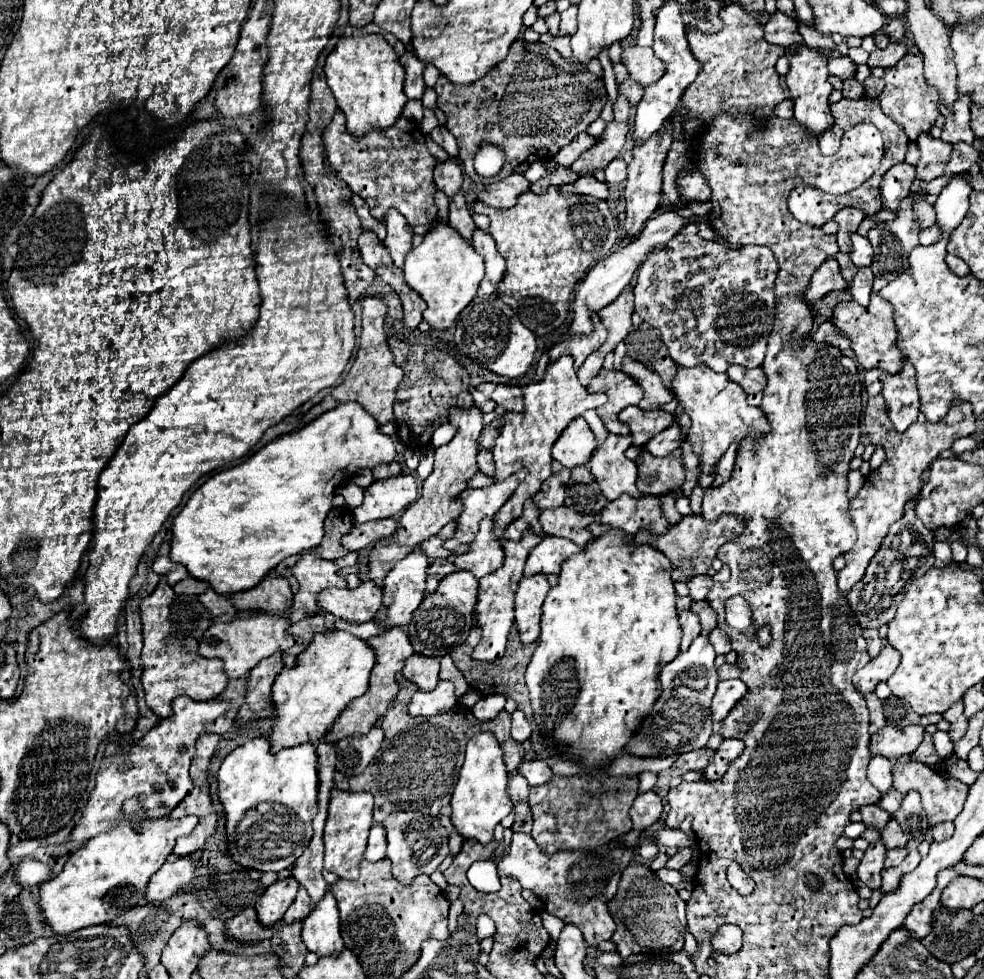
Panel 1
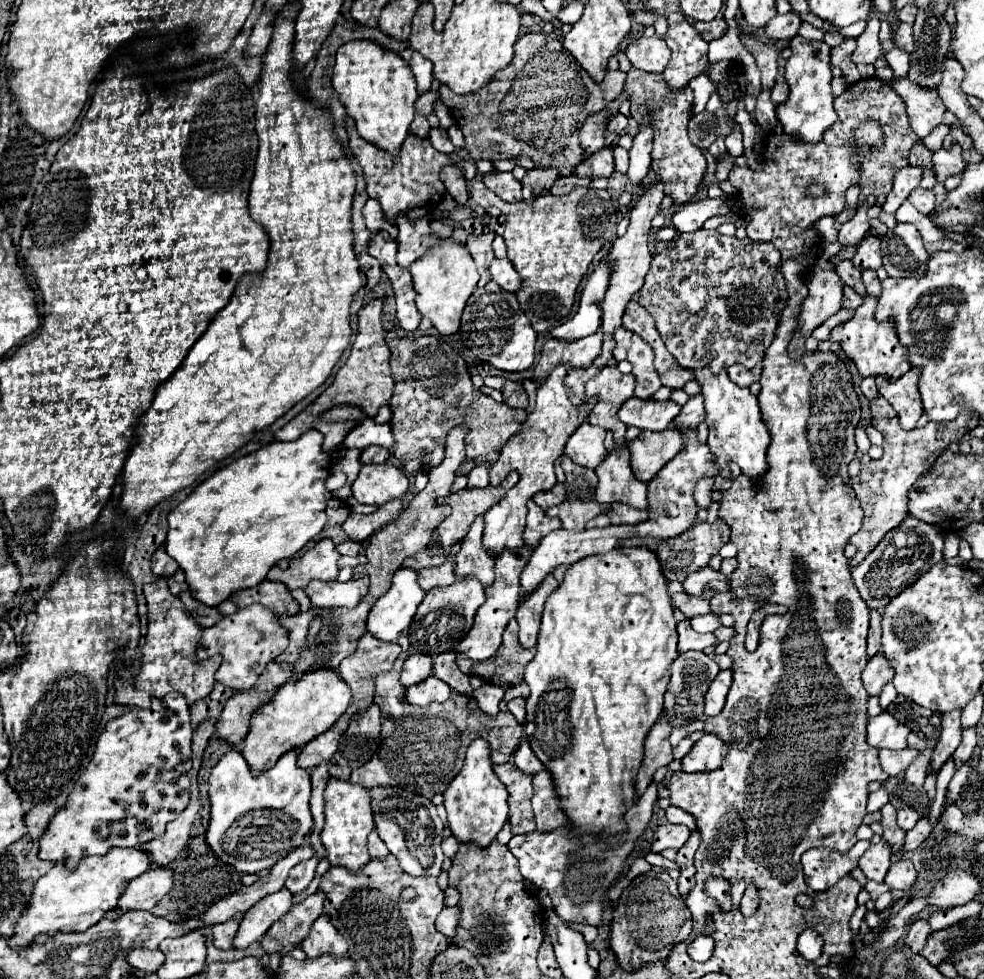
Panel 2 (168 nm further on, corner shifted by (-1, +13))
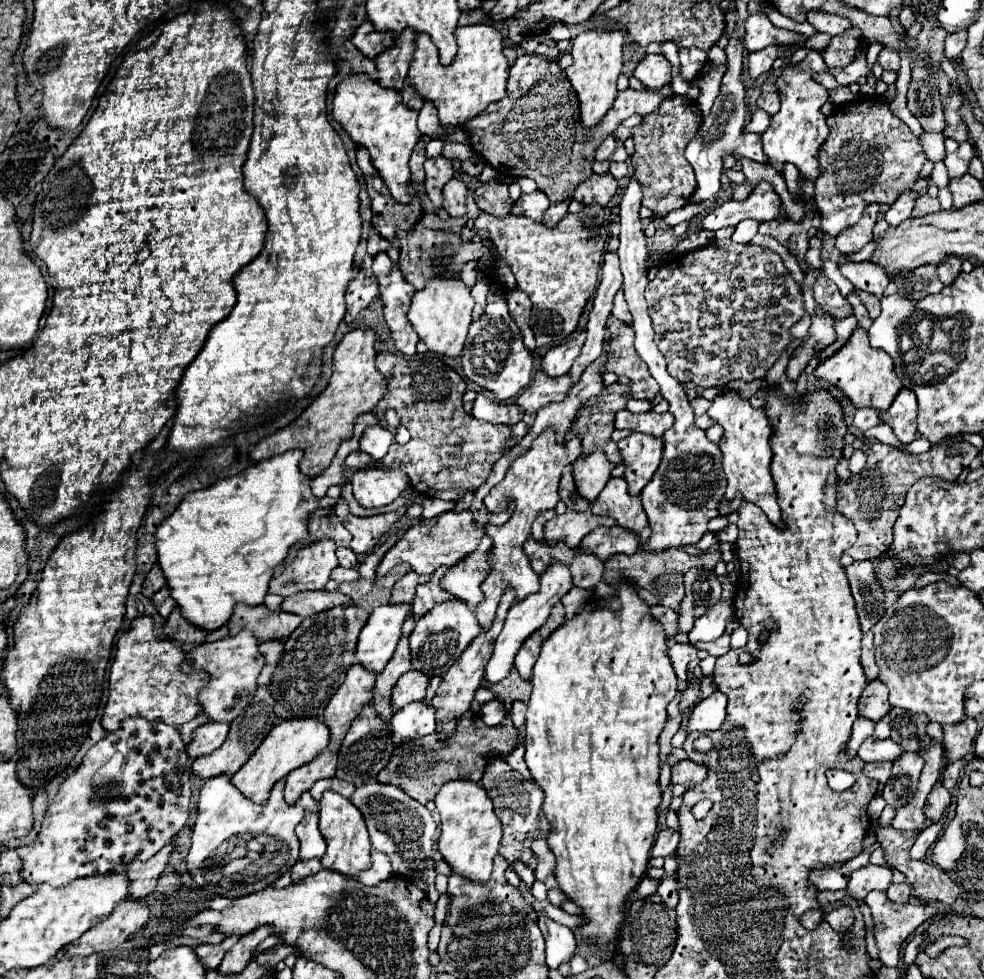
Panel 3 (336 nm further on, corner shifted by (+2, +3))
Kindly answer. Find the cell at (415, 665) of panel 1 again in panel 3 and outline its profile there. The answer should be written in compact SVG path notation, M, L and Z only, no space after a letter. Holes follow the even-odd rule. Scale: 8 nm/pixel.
M415 669L401 675L399 681L395 683L393 695L391 695L393 709L401 709L403 705L407 705L411 701L421 701L425 697L427 683L429 683L429 677L421 671L415 671Z

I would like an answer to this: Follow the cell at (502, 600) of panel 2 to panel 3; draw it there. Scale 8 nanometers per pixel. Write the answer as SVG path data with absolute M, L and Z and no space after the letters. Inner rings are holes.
M507 589L501 597L501 603L497 607L497 615L495 615L495 621L491 625L489 631L481 631L479 637L475 637L475 641L471 641L471 645L467 645L467 649L461 653L461 657L447 669L447 673L443 675L443 681L437 689L437 695L431 699L431 705L435 705L439 709L439 717L437 717L437 731L443 733L443 737L447 737L449 733L453 733L455 729L455 719L459 715L463 715L471 701L473 701L473 693L479 689L479 681L483 679L483 673L485 673L485 665L493 653L493 643L495 643L495 635L503 629L503 621L505 621L505 615L509 611L509 607L513 605L515 601L515 591L513 589Z

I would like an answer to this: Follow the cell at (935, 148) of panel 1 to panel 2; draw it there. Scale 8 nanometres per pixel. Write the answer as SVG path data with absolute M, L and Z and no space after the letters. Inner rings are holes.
M952 145L950 151L944 151L944 149L934 151L932 163L934 163L934 173L936 173L938 181L946 181L952 175L960 175L966 169L966 163L962 161L960 145Z

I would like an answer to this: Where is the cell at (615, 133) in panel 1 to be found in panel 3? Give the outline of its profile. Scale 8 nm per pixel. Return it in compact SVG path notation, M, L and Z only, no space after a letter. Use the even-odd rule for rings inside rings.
M593 173L587 181L579 183L579 187L573 193L573 199L583 201L583 203L599 203L599 205L607 205L611 201L611 197L617 191L617 179L611 177L609 173L605 175L597 175Z

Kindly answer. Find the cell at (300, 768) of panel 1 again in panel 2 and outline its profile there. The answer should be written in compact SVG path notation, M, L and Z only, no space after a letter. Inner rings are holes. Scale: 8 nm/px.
M232 749L212 767L208 779L210 823L206 829L206 843L222 863L230 865L238 873L260 873L262 867L268 869L270 863L274 863L274 859L258 859L258 863L250 863L250 859L230 859L230 851L226 851L226 843L222 843L222 839L226 839L226 831L230 831L230 827L234 827L234 823L238 823L238 819L242 819L246 811L262 811L262 807L274 807L274 811L286 811L286 815L290 815L290 819L298 823L298 831L302 831L302 835L310 831L310 773L296 765L296 757L298 751L288 751L278 759L276 767L260 773L258 777L252 777L244 757Z

